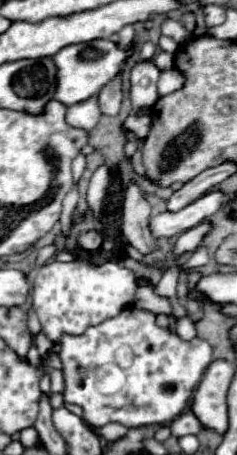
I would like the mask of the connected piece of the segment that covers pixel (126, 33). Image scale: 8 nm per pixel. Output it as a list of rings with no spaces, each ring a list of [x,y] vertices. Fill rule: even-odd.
[[[132,24],[124,26],[120,31],[119,31],[119,45],[123,49],[128,49],[130,45],[133,42],[134,36],[135,36],[135,31],[134,27]]]

